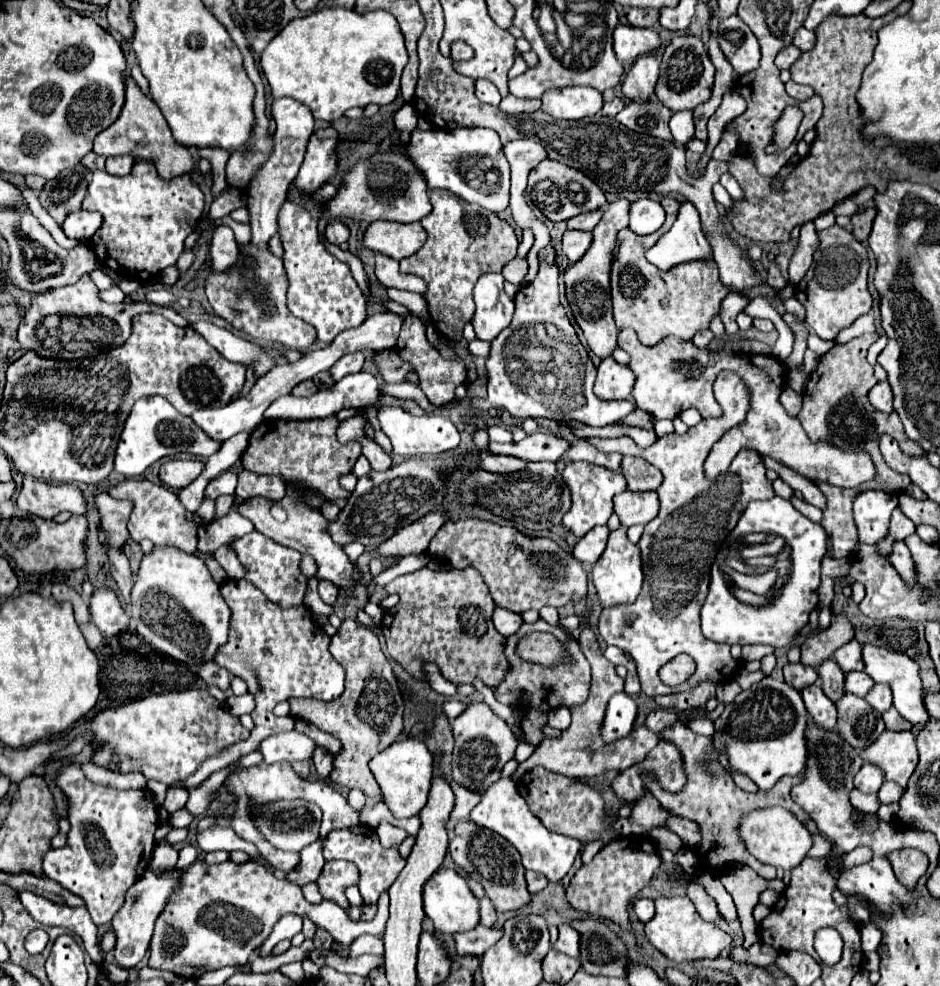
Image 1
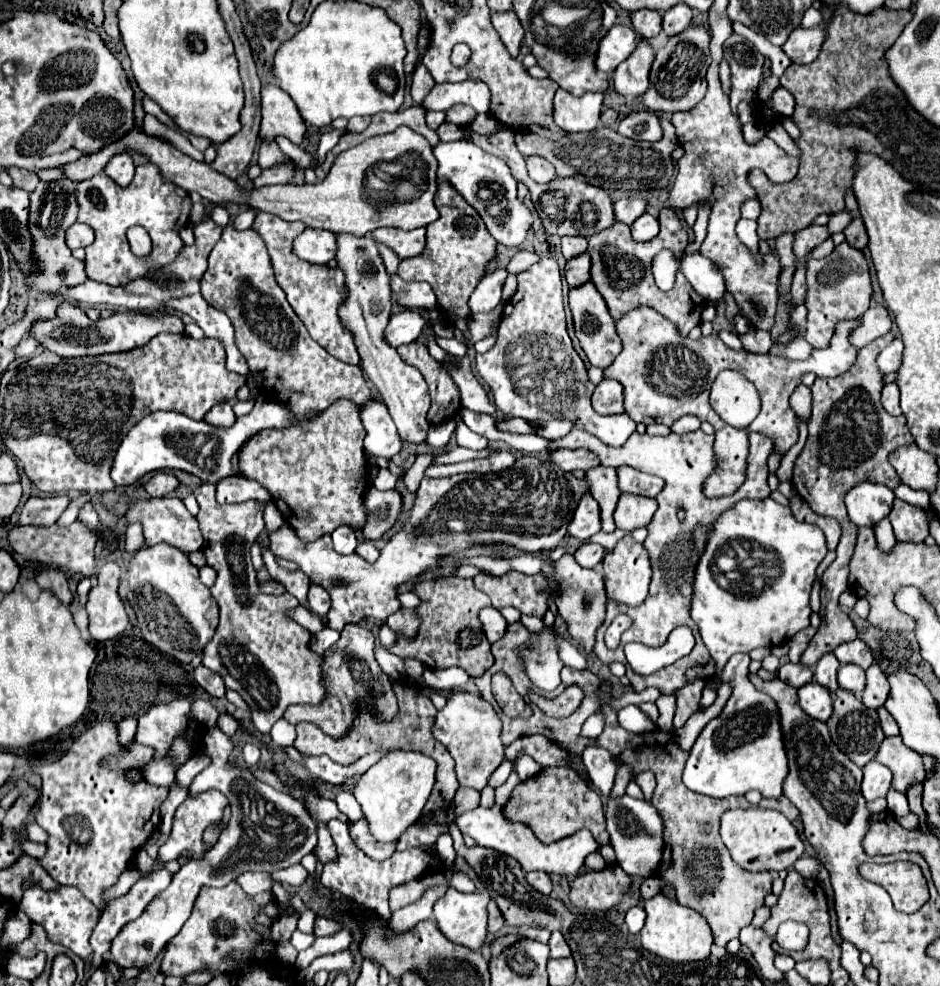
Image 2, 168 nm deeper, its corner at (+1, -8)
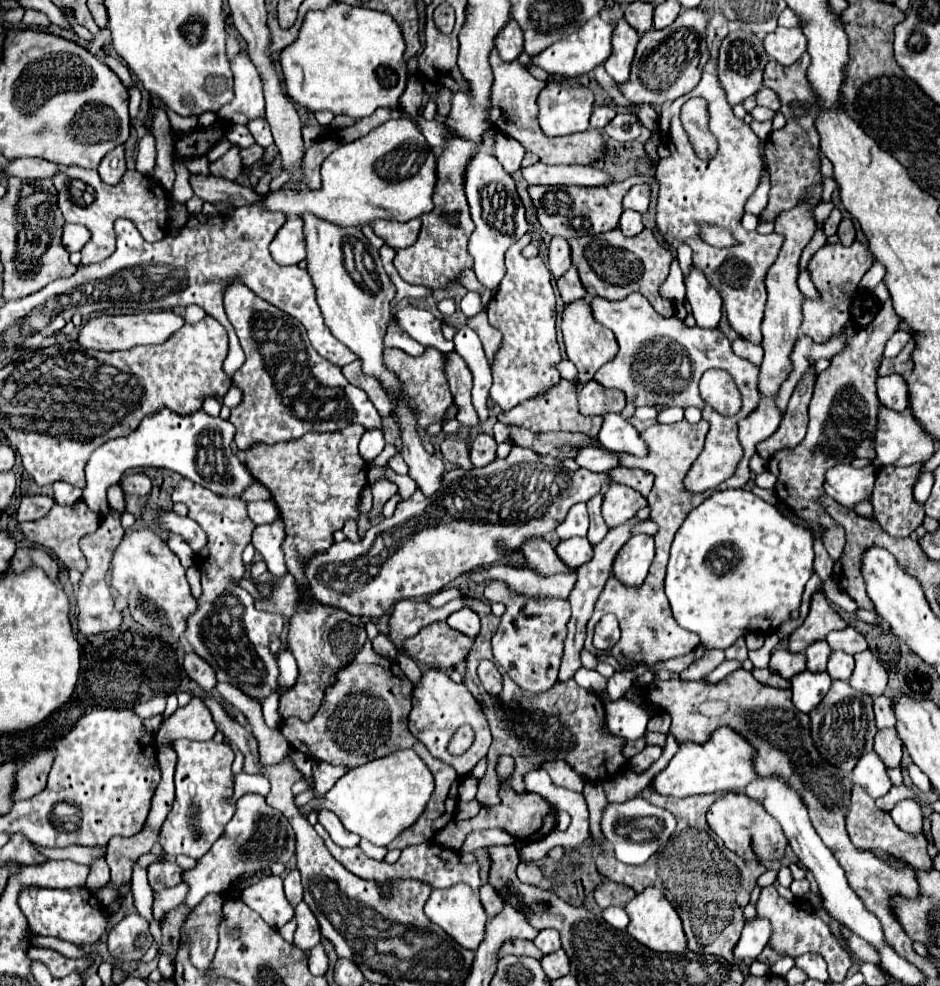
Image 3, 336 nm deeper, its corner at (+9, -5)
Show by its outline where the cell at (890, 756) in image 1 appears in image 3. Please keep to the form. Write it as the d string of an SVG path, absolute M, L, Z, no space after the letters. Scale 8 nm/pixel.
M880 729L874 737L874 751L886 763L886 767L900 767L902 763L902 741L896 729Z

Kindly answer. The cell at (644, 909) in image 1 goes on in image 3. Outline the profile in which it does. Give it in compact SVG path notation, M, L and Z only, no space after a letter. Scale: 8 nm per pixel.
M608 907L602 911L602 917L608 925L612 925L616 929L626 929L626 925L628 925L628 915L622 907Z

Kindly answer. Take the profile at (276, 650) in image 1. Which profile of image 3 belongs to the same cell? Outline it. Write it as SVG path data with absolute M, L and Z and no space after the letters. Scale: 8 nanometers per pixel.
M182 479L174 493L172 493L172 503L184 503L188 507L188 517L194 519L204 533L208 535L208 545L196 555L198 561L198 569L202 573L202 597L198 599L198 607L192 615L188 615L188 625L184 631L186 641L192 645L192 649L206 659L206 663L210 663L210 667L214 667L218 681L226 681L242 691L246 691L246 695L264 701L276 687L278 687L278 663L274 659L274 655L270 653L268 645L270 645L270 635L272 633L280 633L284 627L284 617L282 615L266 615L262 611L254 609L254 599L248 591L240 589L236 583L232 583L234 579L244 577L244 563L240 559L244 547L250 543L250 535L254 531L254 523L250 523L248 515L246 515L246 503L242 501L232 501L232 499L222 499L218 495L214 495L212 491L206 491L204 487L198 487L196 483L192 483L190 479Z

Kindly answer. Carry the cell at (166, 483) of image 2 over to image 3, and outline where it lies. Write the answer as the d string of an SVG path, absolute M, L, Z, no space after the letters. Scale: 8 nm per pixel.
M144 473L126 475L126 477L122 477L122 481L118 485L122 487L122 491L126 495L148 495L152 489L152 481Z

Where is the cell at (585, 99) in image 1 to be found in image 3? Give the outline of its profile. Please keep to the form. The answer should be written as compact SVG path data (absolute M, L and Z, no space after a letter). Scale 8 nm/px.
M556 83L548 85L538 95L538 123L544 135L562 137L588 129L592 115L594 95L580 83Z

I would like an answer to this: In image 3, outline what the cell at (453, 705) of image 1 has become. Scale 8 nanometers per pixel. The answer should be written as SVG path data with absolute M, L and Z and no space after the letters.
M398 654L397 657L395 658L395 661L400 667L400 669L403 671L403 673L410 679L410 681L413 684L418 683L420 680L420 677L422 676L422 672L417 667L417 663L413 661L412 659L406 659L410 658L406 654Z

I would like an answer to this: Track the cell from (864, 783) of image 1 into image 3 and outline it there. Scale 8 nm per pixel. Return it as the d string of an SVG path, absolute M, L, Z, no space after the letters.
M872 751L866 753L858 759L856 767L854 767L854 783L862 785L870 797L878 799L882 795L886 795L892 787L892 781L886 773L886 765L882 763L882 759Z

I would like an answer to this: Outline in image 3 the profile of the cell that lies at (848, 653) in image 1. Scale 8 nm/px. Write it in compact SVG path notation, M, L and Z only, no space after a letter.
M846 627L842 631L832 631L826 637L826 641L832 651L846 651L850 655L856 655L856 653L868 649L866 639L854 627Z

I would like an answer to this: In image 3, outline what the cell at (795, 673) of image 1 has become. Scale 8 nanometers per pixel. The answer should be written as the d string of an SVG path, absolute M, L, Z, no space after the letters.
M778 649L778 651L772 653L768 669L772 673L778 673L784 679L792 679L796 673L806 669L806 655L804 653L792 653L792 651Z

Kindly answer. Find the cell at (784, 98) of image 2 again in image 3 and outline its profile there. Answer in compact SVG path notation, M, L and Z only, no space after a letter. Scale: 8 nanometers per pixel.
M762 87L762 89L756 93L756 103L758 103L758 105L764 105L764 107L768 107L768 109L774 109L774 111L780 109L780 99L778 99L778 95L776 95L772 89L766 89L766 87Z

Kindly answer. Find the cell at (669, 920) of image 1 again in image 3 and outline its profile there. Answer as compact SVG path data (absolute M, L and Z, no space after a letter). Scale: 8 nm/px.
M646 887L642 893L638 893L630 903L626 903L624 911L630 915L630 923L626 931L642 945L664 951L664 953L682 953L686 949L686 935L682 929L682 921L676 913L676 909L670 905L670 901L664 897L664 893L656 887Z

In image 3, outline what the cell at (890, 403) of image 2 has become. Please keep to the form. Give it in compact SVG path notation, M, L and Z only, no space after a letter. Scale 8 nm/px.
M886 375L876 381L878 399L884 407L894 411L904 411L908 407L908 385L902 375Z

